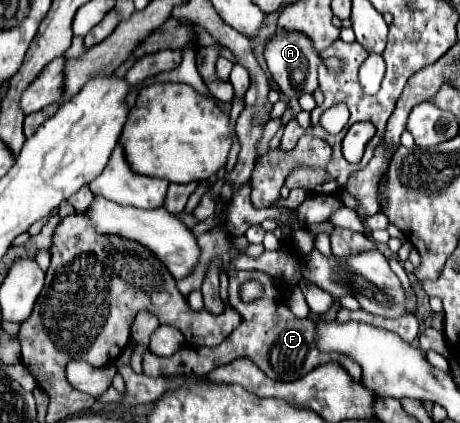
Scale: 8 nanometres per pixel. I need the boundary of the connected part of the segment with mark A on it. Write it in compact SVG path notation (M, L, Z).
M277 31L265 45L265 61L285 97L299 97L301 93L313 93L317 89L317 65L321 57L307 35L299 31Z

